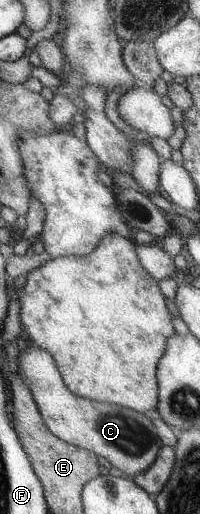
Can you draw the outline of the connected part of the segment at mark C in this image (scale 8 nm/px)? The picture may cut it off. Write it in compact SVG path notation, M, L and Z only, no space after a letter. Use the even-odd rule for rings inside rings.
M32 343L28 344L19 357L19 373L32 387L48 430L60 440L106 458L128 478L143 473L158 460L164 444L155 423L139 411L76 395L63 381L62 372L51 353L32 348Z

